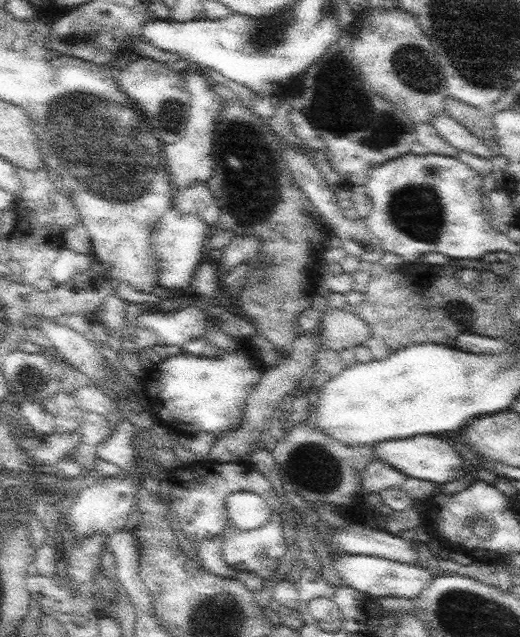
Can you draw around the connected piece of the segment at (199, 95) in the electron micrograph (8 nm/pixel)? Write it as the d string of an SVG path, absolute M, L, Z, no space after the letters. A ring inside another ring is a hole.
M185 70L185 80L188 84L188 92L190 92L190 118L188 120L186 134L173 144L168 144L164 148L165 163L168 172L171 174L171 181L174 185L174 192L180 191L187 186L192 186L194 182L204 182L212 176L214 172L214 156L212 156L212 148L214 148L214 128L220 116L220 110L226 102L222 102L222 98L214 92L214 88L210 88L210 78L204 73L190 72Z

